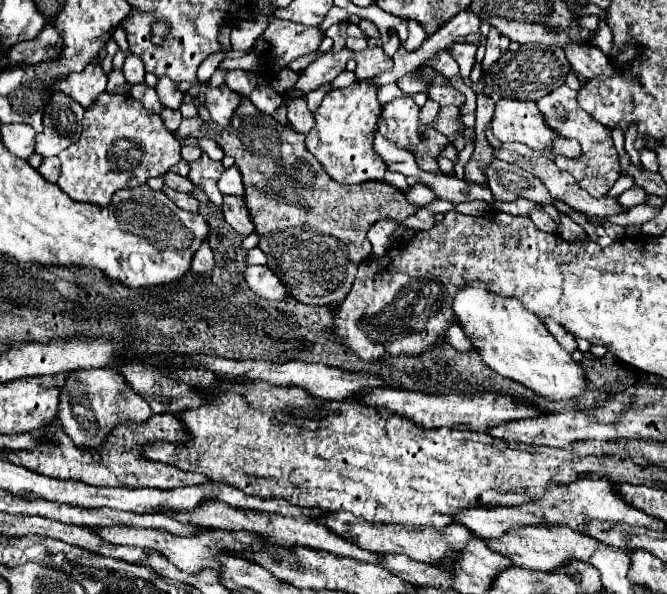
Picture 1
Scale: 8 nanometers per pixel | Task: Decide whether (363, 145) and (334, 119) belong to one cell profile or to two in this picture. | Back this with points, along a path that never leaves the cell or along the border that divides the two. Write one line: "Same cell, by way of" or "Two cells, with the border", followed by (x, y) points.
Same cell, by way of (352, 133)

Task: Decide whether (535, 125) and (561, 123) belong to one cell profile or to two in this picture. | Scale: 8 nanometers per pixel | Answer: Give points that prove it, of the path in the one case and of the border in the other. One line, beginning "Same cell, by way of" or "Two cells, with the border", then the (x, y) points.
Two cells, with the border (537, 102), (544, 121), (552, 128), (556, 135), (559, 135), (561, 138), (565, 137), (566, 139), (576, 140), (580, 144)

